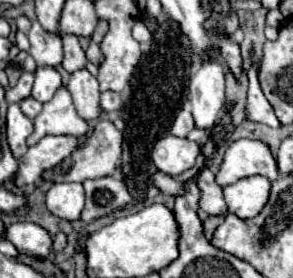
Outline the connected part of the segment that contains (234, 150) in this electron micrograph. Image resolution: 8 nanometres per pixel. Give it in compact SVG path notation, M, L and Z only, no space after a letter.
M237 139L233 141L223 157L217 173L217 183L227 187L243 177L263 175L269 181L277 179L277 163L267 143L259 139Z

